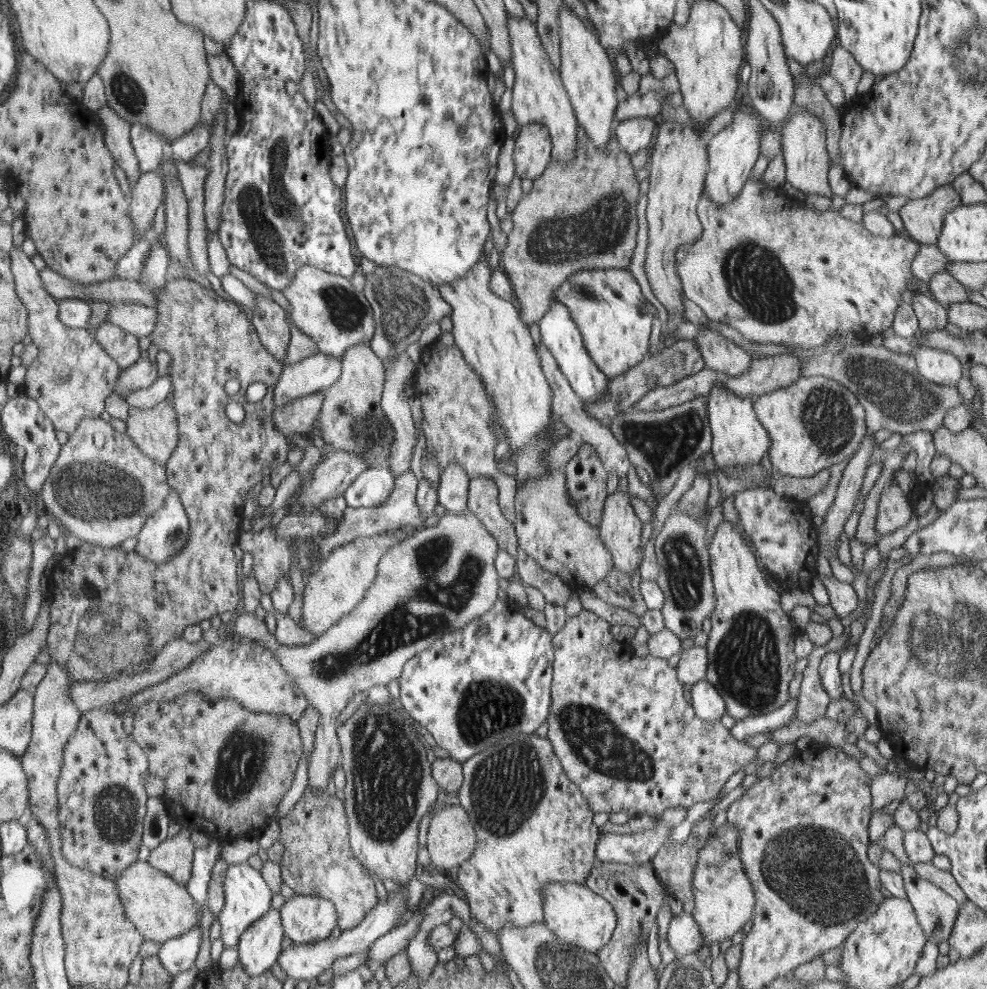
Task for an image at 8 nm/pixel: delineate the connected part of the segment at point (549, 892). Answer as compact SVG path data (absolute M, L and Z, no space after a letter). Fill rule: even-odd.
M549 883L544 889L545 925L563 943L596 954L608 944L616 928L616 913L612 904L593 892L587 885Z

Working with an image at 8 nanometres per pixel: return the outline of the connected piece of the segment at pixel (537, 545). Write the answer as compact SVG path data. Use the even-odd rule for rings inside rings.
M554 470L552 475L529 481L516 492L517 540L522 550L542 568L576 587L592 588L613 570L610 550L600 538L598 527L587 524L570 505L565 474Z

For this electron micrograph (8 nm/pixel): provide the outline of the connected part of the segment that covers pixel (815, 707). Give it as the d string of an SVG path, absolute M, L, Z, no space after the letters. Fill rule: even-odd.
M828 643L814 646L812 652L807 656L808 666L803 672L803 680L795 700L798 706L796 706L794 720L798 719L798 722L802 724L810 725L816 719L824 717L831 702L828 692L822 688L818 664L833 645L834 643Z

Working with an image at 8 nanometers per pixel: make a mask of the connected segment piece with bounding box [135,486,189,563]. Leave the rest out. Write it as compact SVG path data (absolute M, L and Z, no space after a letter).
M170 486L164 505L153 512L137 537L135 552L148 561L164 563L182 551L188 537L188 513L182 506L181 496Z

